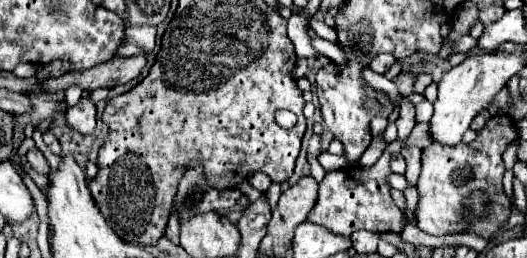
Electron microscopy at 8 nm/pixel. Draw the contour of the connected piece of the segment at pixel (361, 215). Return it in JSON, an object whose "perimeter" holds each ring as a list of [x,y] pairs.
{"perimeter":[[[417,123],[411,131],[406,141],[395,140],[386,147],[382,157],[372,165],[372,167],[344,167],[338,171],[326,173],[324,181],[320,183],[320,195],[310,211],[310,221],[316,225],[322,225],[330,229],[336,235],[350,237],[358,229],[368,229],[374,233],[384,233],[384,231],[394,231],[400,233],[404,227],[406,217],[402,217],[402,211],[394,205],[392,201],[392,187],[388,185],[388,177],[392,175],[390,171],[390,157],[400,153],[403,147],[416,146],[423,150],[432,143],[428,123]]]}

